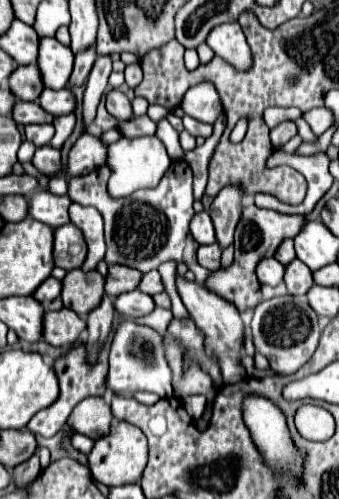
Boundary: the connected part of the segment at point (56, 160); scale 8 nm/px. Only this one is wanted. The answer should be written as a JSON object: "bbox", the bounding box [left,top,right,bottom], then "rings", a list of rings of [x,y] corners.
{"bbox":[32,145,62,175],"rings":[[[44,145],[40,149],[36,149],[36,155],[32,159],[32,163],[38,167],[38,171],[42,171],[44,175],[58,175],[62,171],[62,157],[60,151],[54,149],[52,145]]]}

